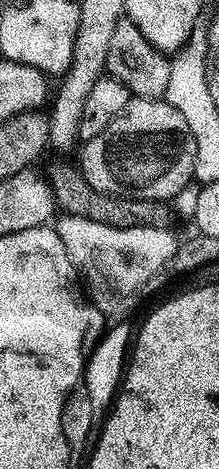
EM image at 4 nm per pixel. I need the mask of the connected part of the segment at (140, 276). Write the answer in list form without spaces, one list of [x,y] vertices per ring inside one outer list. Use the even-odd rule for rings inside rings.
[[[62,214],[53,227],[60,236],[60,244],[64,244],[64,252],[68,252],[72,260],[77,277],[84,283],[85,293],[95,308],[103,312],[116,309],[149,278],[165,271],[179,244],[170,228],[116,228],[112,224],[96,224],[96,220],[84,220],[71,214]]]

